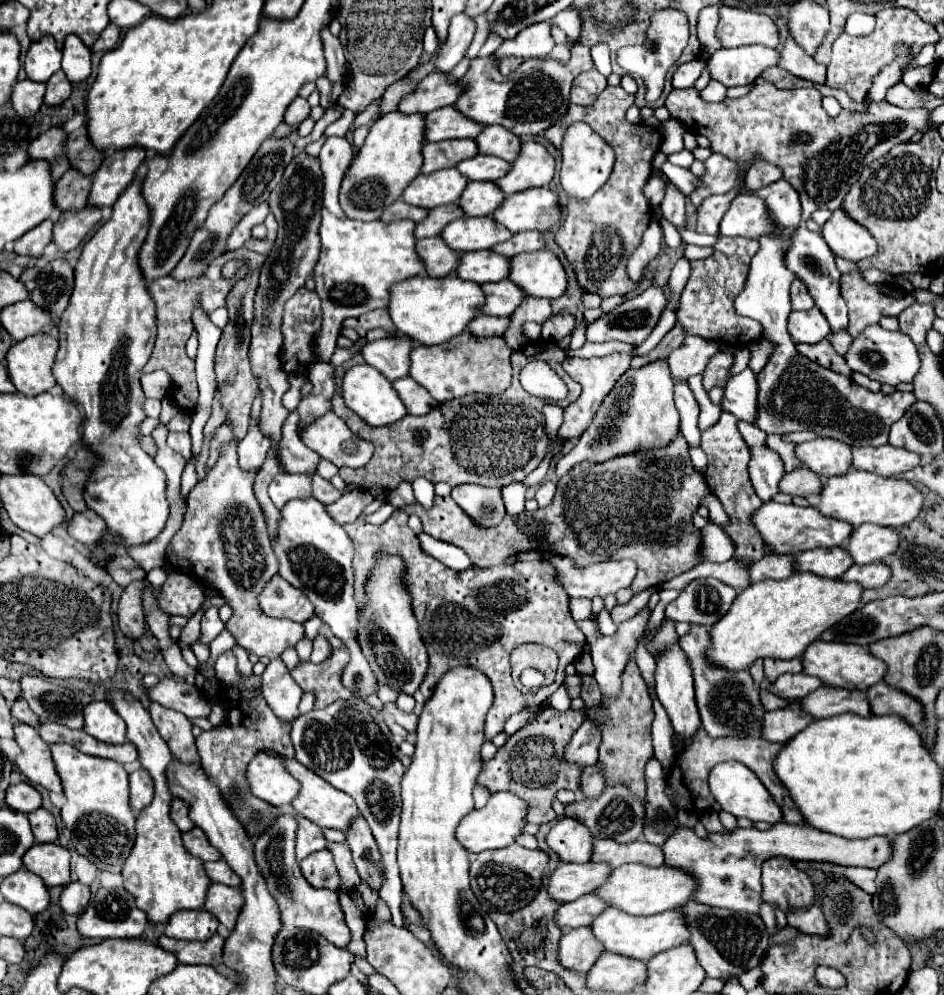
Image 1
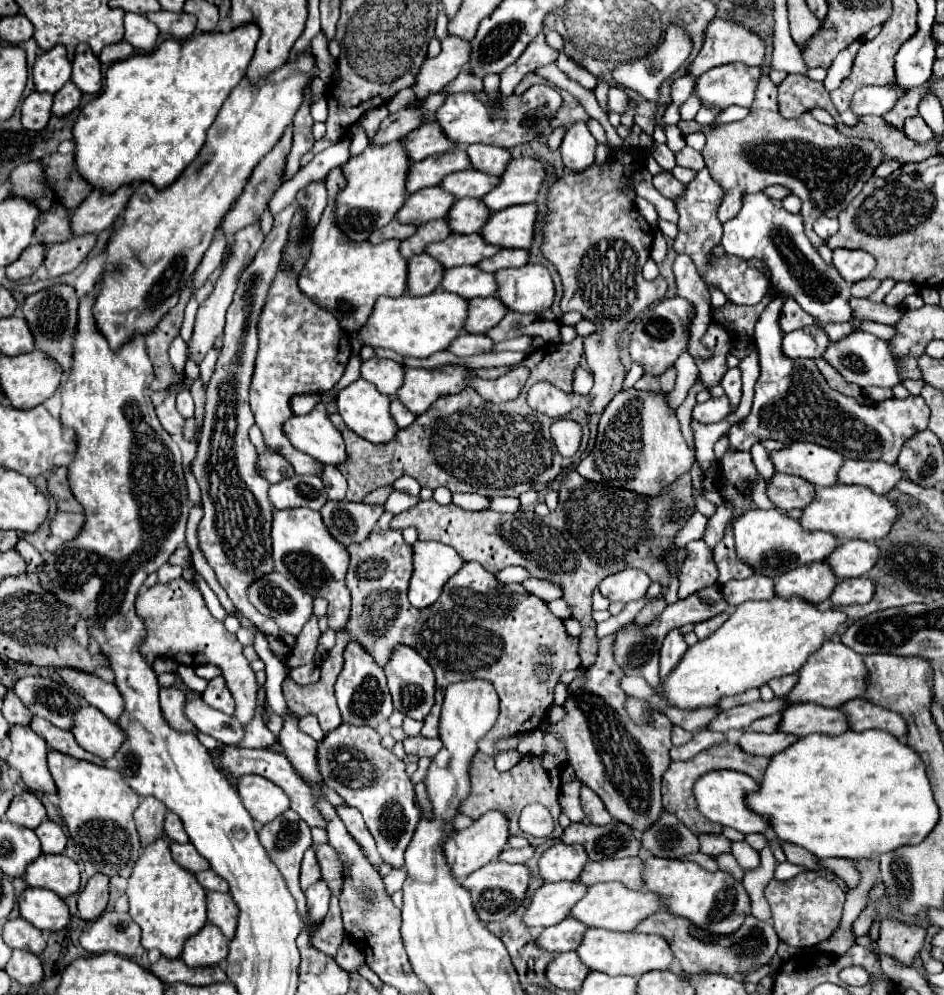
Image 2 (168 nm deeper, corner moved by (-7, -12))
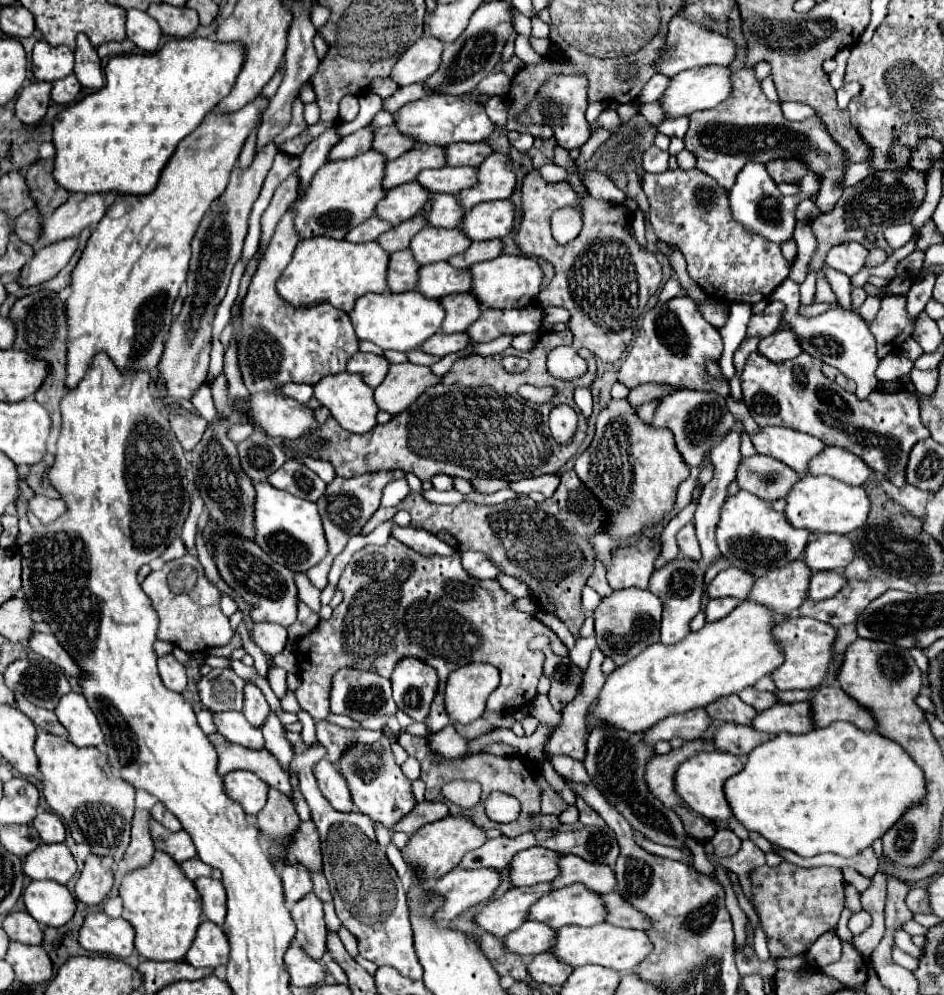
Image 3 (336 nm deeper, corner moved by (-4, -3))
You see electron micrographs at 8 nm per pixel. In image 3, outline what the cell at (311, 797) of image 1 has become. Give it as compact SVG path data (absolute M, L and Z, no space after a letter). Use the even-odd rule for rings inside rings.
M219 733L209 735L209 741L215 745L217 755L219 755L219 763L217 763L217 771L223 777L229 771L237 771L237 769L245 769L255 773L259 779L263 779L267 785L279 789L281 793L285 793L287 797L291 797L291 787L289 787L289 773L283 771L283 767L277 763L277 759L267 751L253 751L235 743L229 743L225 737L221 737Z

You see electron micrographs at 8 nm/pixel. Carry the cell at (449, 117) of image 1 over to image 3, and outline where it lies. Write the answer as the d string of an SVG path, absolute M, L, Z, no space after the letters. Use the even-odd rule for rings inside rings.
M389 125L389 127L381 127L381 129L375 129L373 131L373 141L371 141L371 149L383 153L383 157L387 161L393 161L397 159L399 155L403 155L405 151L409 151L415 143L407 137L403 137L395 125Z

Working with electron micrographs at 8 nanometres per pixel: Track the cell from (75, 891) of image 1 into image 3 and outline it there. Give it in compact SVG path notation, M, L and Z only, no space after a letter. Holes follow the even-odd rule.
M89 855L77 879L75 895L87 905L99 905L113 887L113 873L101 865L101 857Z

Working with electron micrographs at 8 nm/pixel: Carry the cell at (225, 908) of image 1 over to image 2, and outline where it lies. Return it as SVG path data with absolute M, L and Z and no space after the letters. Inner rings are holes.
M208 892L208 922L218 926L226 940L234 938L236 922L238 922L238 906L230 898L230 894Z

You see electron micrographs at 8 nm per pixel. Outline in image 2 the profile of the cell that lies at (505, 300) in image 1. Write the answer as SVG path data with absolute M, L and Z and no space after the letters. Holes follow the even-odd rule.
M498 296L472 298L468 304L470 306L468 306L468 318L466 318L464 330L466 332L474 332L474 334L488 332L508 312L506 306L502 306L502 302L498 302Z

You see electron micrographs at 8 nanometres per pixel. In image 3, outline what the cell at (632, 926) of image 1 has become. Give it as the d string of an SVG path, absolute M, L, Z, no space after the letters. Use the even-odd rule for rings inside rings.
M599 923L593 927L575 927L567 925L563 929L557 929L557 939L553 943L553 955L571 967L581 965L603 965L609 969L615 969L617 973L629 973L639 965L653 949L651 941L647 939L645 931L639 929L623 929L607 923Z

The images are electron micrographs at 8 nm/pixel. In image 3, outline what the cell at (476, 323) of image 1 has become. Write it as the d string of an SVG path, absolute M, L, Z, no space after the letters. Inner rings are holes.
M435 333L435 337L429 337L419 349L429 353L429 355L449 355L449 353L457 353L463 351L467 347L469 339L467 333Z

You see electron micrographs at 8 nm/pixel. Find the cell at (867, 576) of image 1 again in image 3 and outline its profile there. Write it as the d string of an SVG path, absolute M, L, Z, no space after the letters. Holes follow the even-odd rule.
M837 571L813 573L811 581L809 581L809 599L813 599L813 601L829 599L829 597L833 597L845 585L847 585L847 581Z

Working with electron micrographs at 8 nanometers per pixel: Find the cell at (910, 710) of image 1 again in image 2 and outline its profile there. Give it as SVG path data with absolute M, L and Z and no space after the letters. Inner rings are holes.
M854 698L846 702L844 706L840 706L840 710L848 716L850 728L854 732L878 728L878 730L886 730L894 734L900 742L906 742L906 720L896 712L874 706L872 702L866 702L864 698Z

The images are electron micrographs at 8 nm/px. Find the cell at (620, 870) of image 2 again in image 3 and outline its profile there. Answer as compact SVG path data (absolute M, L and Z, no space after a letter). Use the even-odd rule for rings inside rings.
M563 855L559 857L559 877L555 877L551 887L563 889L573 883L581 883L595 893L609 893L617 889L615 873L611 867L587 863L575 855Z

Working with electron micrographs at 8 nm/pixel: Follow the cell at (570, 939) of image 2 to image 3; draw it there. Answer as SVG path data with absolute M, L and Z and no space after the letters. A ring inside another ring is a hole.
M525 921L503 939L503 949L521 957L533 957L549 951L553 941L555 929L547 929L547 925L539 925L537 921Z

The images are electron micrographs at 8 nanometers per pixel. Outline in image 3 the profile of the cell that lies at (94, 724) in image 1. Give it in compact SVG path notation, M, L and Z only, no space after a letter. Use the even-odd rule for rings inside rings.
M71 691L63 695L55 707L55 715L67 729L69 743L77 747L97 747L103 743L103 731L97 723L97 717L91 713L81 693Z

